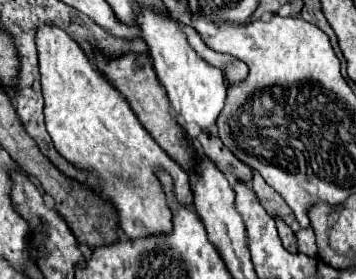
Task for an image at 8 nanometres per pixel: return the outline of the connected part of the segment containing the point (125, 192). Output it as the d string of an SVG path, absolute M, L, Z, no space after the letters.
M41 25L37 31L37 51L45 97L45 125L55 149L73 165L91 171L99 179L101 191L113 201L119 213L119 225L129 239L169 235L173 231L173 213L163 185L157 179L157 171L167 171L171 175L175 199L193 209L189 175L179 169L141 127L125 97L105 75L95 71L95 65L65 31Z

